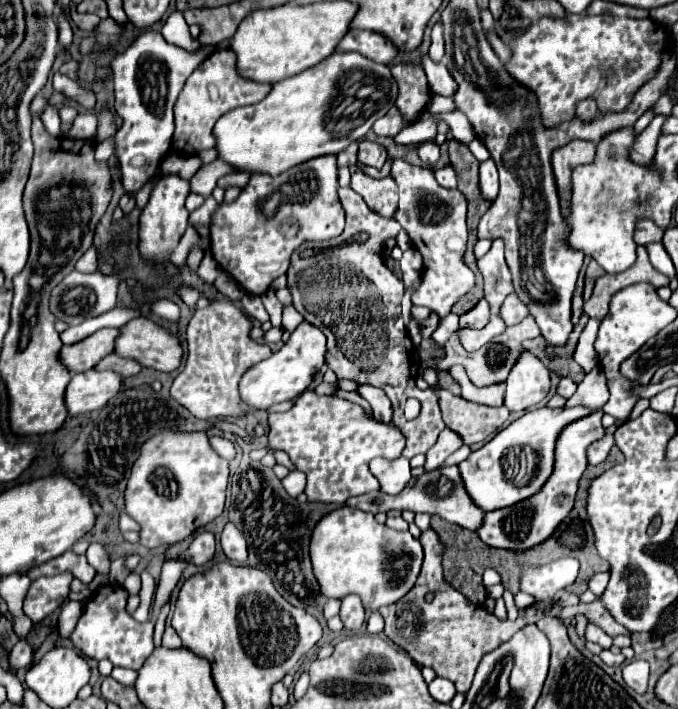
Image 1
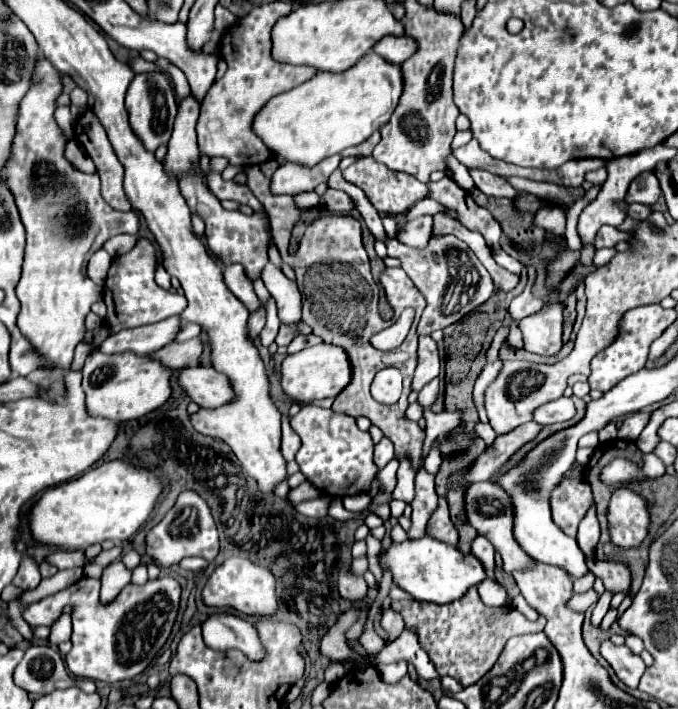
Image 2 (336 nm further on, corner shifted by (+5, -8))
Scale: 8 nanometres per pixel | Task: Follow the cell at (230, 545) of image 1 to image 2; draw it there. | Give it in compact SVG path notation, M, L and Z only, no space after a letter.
M227 558L215 572L209 576L201 600L209 608L239 612L247 618L271 618L277 612L275 596L275 578L267 568L255 566L245 558Z

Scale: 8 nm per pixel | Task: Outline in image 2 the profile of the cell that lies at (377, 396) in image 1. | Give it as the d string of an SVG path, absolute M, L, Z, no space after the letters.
M383 438L377 446L375 446L375 456L373 456L373 462L375 466L381 470L383 466L387 466L387 462L393 460L393 446L389 442L389 438Z

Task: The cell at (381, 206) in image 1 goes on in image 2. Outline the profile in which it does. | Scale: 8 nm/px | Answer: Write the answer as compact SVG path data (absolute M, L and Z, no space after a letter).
M331 188L321 196L321 206L329 212L341 212L341 214L349 214L353 210L351 198L345 192Z

